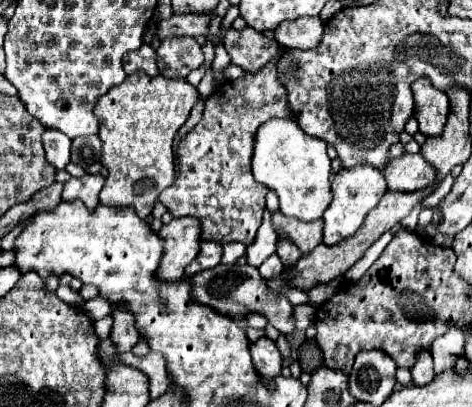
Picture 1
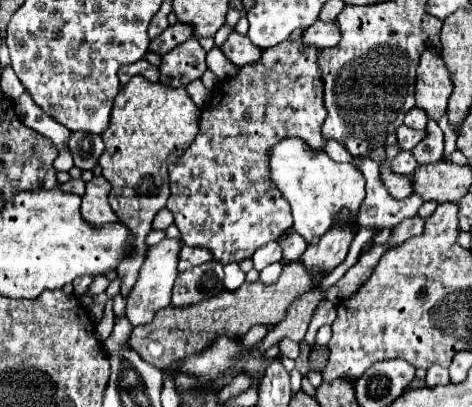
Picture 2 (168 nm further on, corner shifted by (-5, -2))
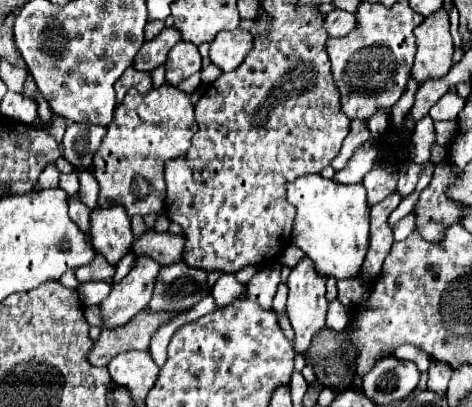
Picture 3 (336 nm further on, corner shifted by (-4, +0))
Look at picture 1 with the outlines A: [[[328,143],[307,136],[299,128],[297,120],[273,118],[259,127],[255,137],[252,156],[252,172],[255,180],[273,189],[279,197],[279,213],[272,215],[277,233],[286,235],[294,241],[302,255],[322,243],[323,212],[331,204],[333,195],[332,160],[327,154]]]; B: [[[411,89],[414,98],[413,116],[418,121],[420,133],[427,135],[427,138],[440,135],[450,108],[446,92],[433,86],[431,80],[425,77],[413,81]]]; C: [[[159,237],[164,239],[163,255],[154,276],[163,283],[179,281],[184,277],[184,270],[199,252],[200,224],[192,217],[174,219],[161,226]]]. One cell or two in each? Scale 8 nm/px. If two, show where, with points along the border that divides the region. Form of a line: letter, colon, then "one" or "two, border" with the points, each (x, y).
A: two, border (280, 213), (304, 221), (321, 220)
B: one
C: one

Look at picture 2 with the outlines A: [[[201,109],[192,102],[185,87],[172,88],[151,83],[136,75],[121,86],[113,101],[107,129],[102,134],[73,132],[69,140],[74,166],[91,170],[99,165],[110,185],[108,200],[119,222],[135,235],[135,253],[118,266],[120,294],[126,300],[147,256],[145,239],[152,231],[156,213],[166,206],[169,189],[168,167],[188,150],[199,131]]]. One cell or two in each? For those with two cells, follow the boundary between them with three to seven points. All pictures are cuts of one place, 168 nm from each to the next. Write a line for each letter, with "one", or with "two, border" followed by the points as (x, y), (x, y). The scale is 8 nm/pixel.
A: two, border (101, 134), (103, 151), (97, 161), (99, 164)

